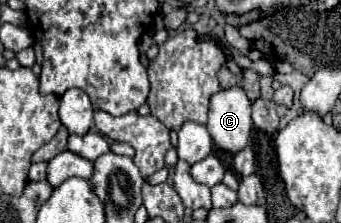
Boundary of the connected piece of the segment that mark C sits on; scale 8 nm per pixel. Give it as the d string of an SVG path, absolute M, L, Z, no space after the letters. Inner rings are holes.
M241 86L211 96L207 130L221 150L237 154L245 148L251 132L251 102Z

